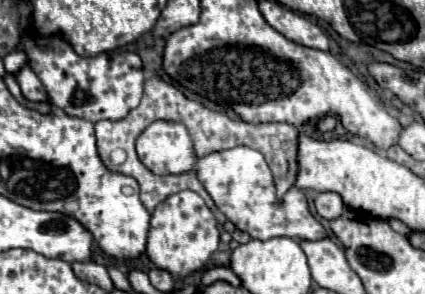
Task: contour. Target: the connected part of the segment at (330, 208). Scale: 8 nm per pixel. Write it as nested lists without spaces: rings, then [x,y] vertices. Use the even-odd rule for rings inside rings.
[[[336,192],[316,194],[314,206],[316,206],[318,216],[322,216],[326,220],[336,220],[342,214],[342,198]]]

